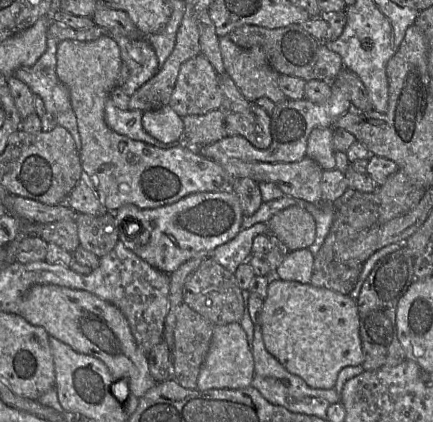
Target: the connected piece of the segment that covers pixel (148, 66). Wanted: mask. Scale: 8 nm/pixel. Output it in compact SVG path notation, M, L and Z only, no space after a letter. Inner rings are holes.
M109 35L119 47L122 63L129 69L129 78L121 89L130 98L159 71L160 65L147 39Z

